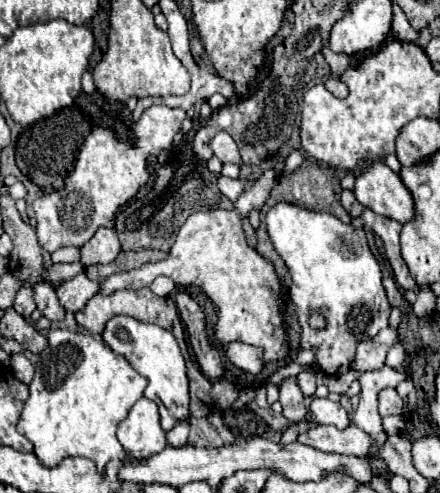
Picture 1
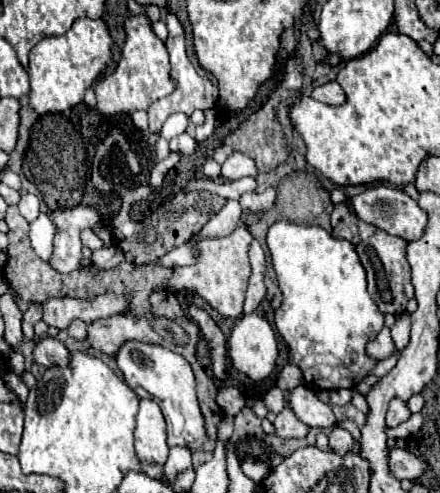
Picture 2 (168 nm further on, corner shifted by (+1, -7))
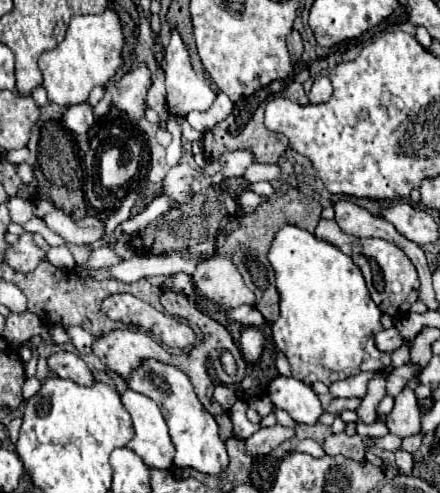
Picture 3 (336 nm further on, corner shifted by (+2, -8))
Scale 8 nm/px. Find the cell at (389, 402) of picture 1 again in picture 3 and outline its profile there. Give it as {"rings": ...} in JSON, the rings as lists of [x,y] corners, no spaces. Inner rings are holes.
{"rings":[[[404,388],[400,396],[396,396],[396,404],[394,410],[388,414],[386,426],[390,434],[396,434],[400,438],[414,436],[420,432],[420,410],[412,390]]]}

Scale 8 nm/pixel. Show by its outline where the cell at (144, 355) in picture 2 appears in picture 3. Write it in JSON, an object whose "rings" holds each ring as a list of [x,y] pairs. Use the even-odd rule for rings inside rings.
{"rings":[[[146,360],[146,362],[142,362],[140,368],[136,368],[132,372],[132,376],[128,380],[128,388],[132,388],[138,394],[150,396],[150,398],[154,398],[154,396],[158,398],[158,394],[162,396],[162,410],[164,410],[162,414],[170,428],[174,446],[176,446],[174,464],[178,468],[190,466],[198,472],[206,472],[206,474],[214,474],[214,476],[220,476],[228,468],[228,452],[226,452],[224,440],[218,434],[218,424],[216,424],[214,416],[204,410],[202,402],[194,394],[190,378],[182,370],[162,364],[158,360]]]}

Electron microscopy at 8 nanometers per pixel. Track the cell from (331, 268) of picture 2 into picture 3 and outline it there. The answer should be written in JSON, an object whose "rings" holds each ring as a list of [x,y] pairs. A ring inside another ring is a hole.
{"rings":[[[284,226],[274,238],[268,258],[276,272],[276,286],[280,292],[280,318],[272,324],[272,336],[276,346],[286,354],[294,378],[308,386],[316,380],[332,384],[336,380],[346,380],[360,370],[382,370],[390,364],[390,354],[378,350],[374,344],[374,336],[382,330],[382,312],[372,302],[364,276],[350,256],[298,226]]]}

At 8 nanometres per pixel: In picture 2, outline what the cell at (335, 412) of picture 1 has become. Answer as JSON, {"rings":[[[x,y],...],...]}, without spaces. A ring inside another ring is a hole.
{"rings":[[[295,387],[289,395],[289,405],[295,411],[295,415],[313,429],[327,429],[335,425],[335,415],[331,411],[331,405],[317,399],[317,395],[307,387]]]}

